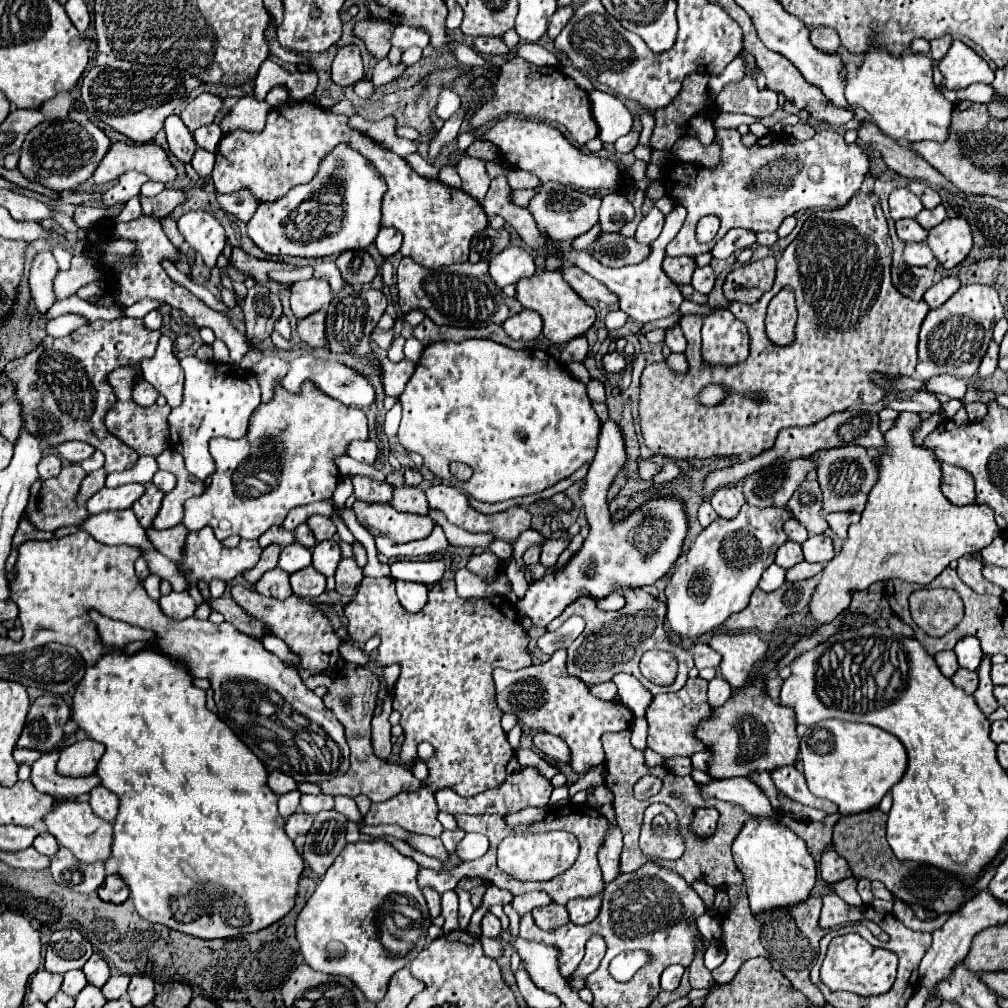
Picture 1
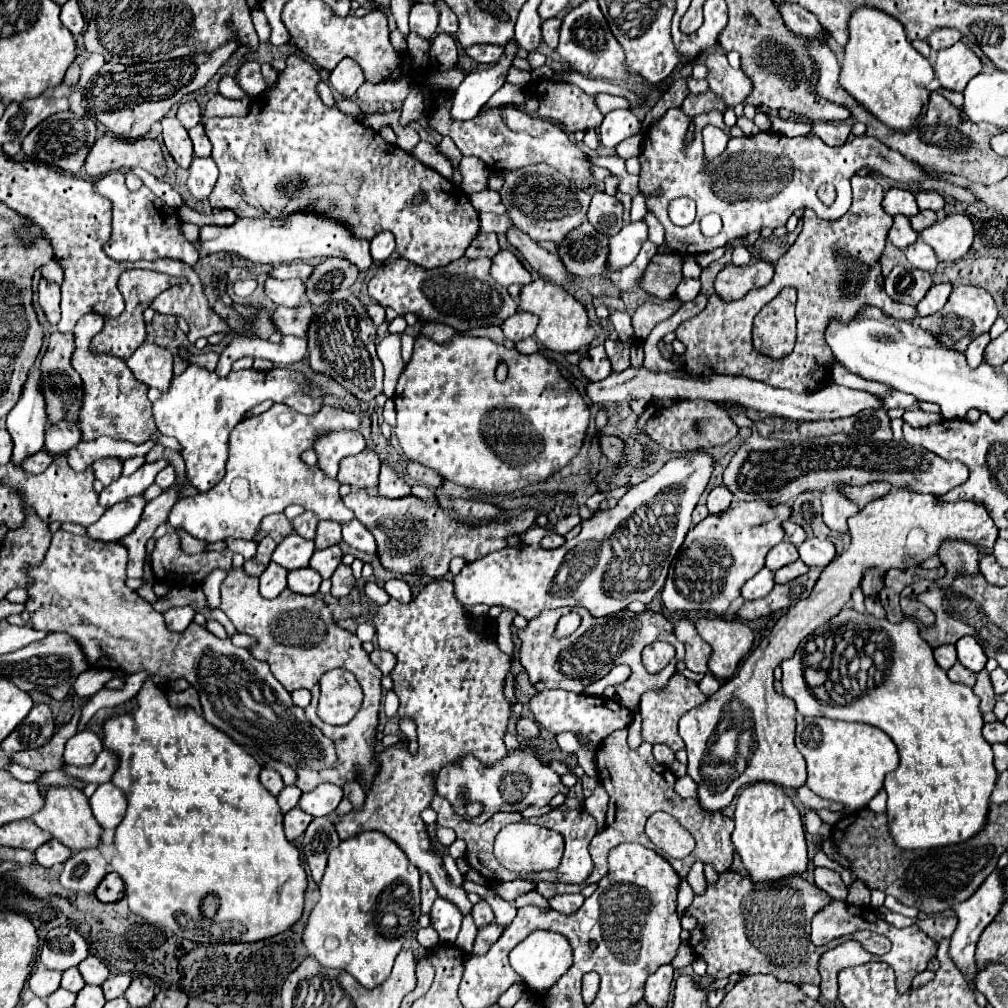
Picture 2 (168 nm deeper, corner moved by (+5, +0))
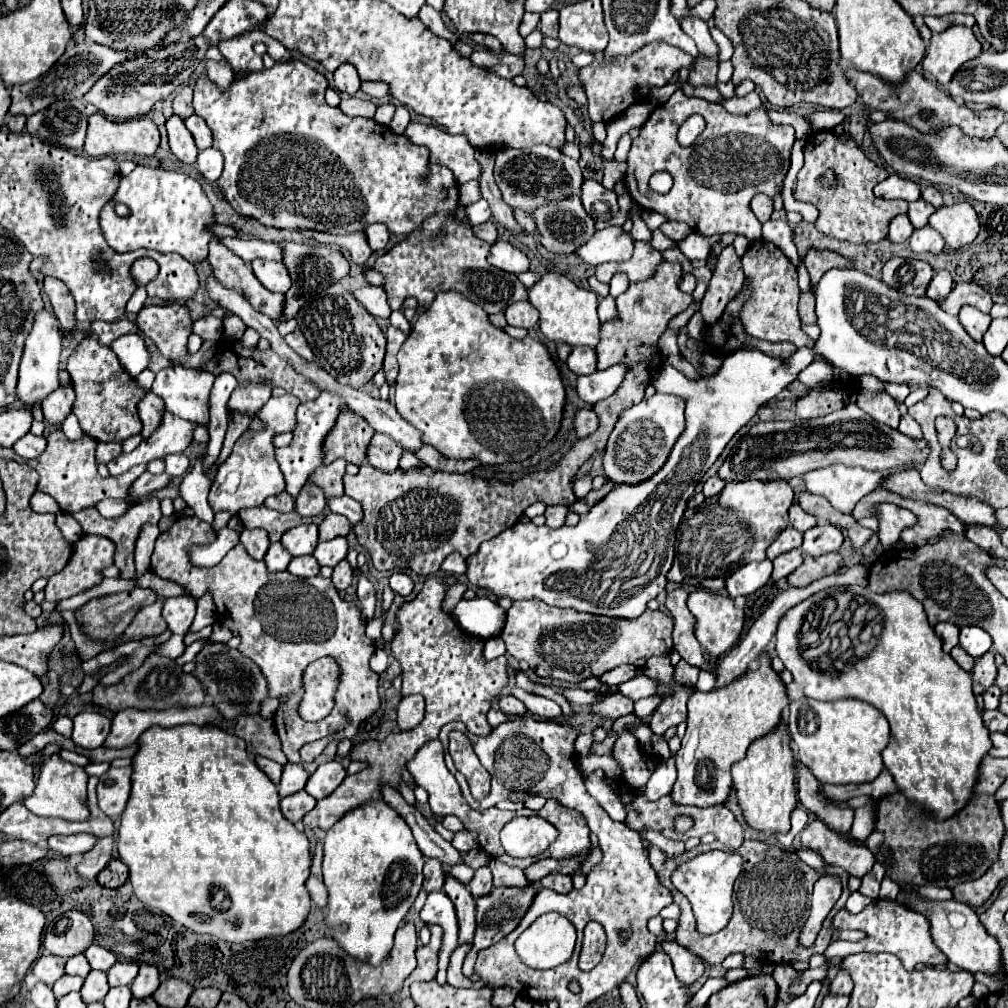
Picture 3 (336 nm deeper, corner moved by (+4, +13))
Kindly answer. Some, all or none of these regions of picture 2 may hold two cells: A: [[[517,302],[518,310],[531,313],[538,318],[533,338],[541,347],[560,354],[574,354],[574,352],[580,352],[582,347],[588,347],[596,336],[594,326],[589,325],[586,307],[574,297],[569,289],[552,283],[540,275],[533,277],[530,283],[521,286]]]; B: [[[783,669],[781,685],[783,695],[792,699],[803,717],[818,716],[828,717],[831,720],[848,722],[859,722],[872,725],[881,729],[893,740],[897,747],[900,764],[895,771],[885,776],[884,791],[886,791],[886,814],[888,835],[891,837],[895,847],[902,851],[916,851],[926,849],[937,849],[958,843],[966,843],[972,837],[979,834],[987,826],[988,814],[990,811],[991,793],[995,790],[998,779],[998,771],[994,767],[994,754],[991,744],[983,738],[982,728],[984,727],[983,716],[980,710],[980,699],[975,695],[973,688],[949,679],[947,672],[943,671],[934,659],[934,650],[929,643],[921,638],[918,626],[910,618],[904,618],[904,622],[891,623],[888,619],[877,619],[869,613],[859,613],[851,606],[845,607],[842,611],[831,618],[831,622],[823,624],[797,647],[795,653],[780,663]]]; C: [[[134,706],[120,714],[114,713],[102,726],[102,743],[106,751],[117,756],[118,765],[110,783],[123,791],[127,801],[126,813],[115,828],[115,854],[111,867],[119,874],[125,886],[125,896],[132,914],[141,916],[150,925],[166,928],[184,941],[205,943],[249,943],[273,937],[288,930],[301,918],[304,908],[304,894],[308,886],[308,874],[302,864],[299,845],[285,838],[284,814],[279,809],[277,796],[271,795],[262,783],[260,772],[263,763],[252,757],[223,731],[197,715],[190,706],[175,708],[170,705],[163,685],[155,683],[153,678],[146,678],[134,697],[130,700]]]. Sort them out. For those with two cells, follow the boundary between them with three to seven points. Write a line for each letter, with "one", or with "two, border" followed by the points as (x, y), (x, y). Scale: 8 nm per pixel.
A: one
B: one
C: one

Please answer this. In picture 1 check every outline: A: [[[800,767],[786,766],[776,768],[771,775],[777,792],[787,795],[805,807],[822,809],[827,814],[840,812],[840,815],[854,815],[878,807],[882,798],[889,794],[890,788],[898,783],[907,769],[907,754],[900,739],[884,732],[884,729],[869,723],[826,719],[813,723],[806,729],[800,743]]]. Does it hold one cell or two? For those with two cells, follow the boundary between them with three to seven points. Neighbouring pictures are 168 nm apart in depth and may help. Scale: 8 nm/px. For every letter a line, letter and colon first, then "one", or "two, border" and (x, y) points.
A: two, border (801, 765), (807, 787), (817, 796), (830, 800), (839, 810)

